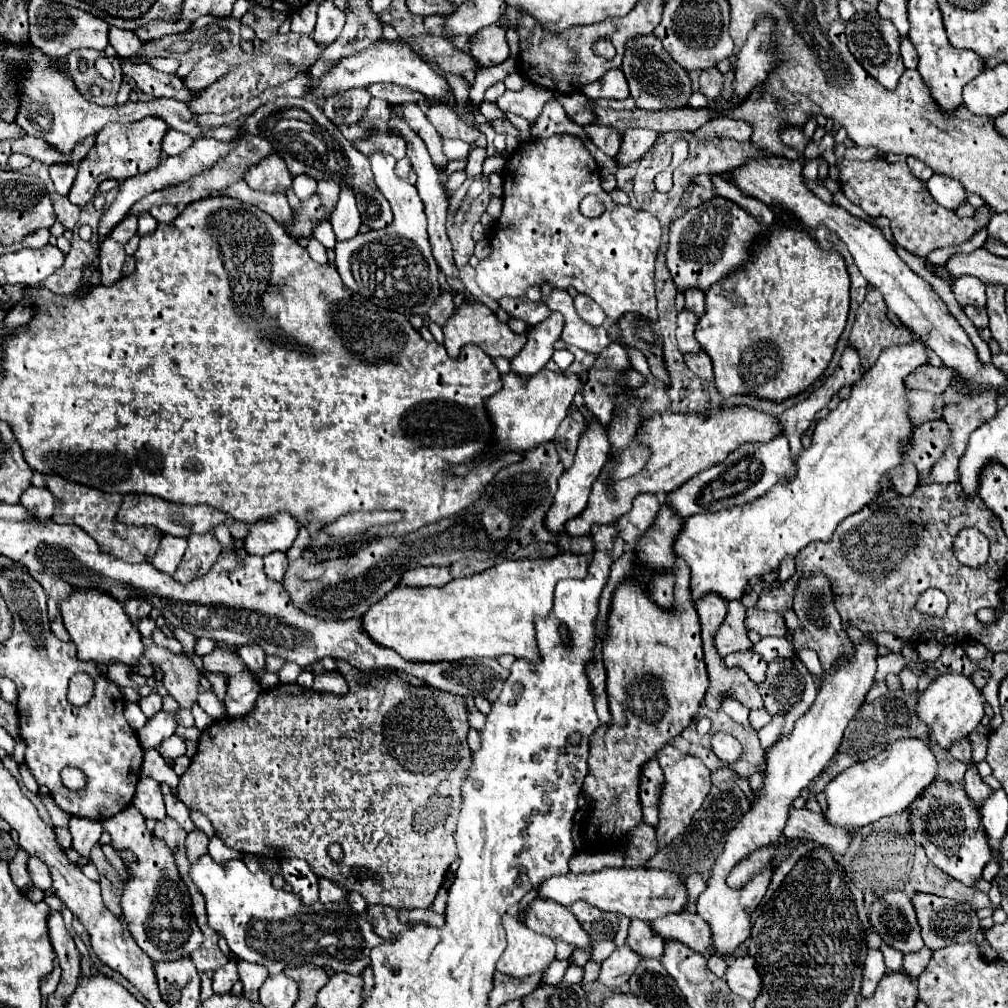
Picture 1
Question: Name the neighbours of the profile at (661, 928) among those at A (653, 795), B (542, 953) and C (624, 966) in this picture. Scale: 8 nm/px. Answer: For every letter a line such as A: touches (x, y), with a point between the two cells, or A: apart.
A: apart
B: apart
C: apart

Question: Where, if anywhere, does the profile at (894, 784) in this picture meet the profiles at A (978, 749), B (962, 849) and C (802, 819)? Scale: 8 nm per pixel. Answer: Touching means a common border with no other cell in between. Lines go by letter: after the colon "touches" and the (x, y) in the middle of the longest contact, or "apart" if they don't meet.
A: apart
B: touches (923, 791)
C: touches (834, 825)

